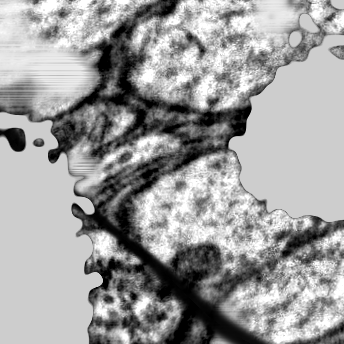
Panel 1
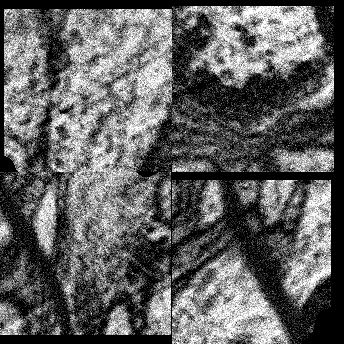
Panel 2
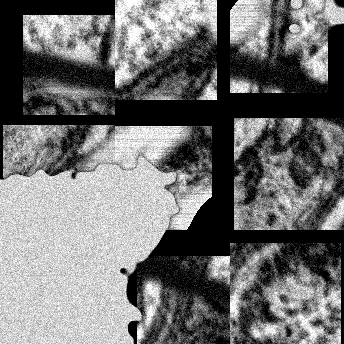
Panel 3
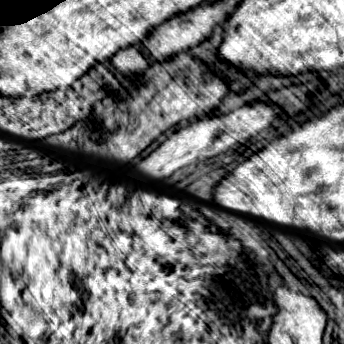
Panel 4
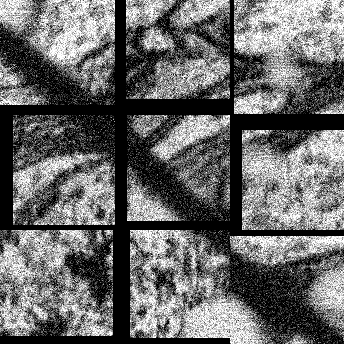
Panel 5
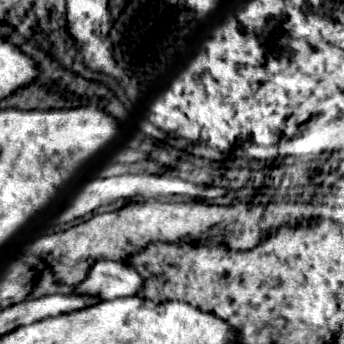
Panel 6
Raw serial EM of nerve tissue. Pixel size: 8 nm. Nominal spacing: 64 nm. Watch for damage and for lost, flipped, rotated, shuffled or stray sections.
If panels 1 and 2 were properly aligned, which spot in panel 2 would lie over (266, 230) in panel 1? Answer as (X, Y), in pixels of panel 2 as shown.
(84, 62)

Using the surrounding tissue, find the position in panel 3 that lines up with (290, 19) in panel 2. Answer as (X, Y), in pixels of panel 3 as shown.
(316, 334)

